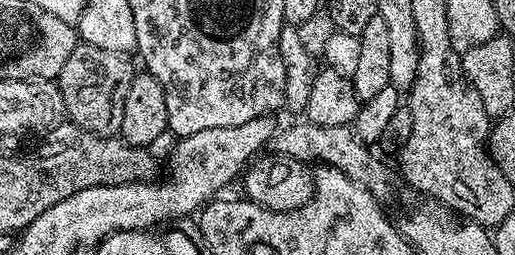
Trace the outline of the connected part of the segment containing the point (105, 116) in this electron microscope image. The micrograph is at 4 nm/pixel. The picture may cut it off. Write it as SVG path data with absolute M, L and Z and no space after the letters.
M81 42L75 50L71 50L71 58L63 65L63 70L56 78L56 84L63 94L63 106L68 123L79 126L96 136L117 136L123 122L123 101L127 98L127 90L135 75L135 67L128 55L111 50L99 50L99 46Z

